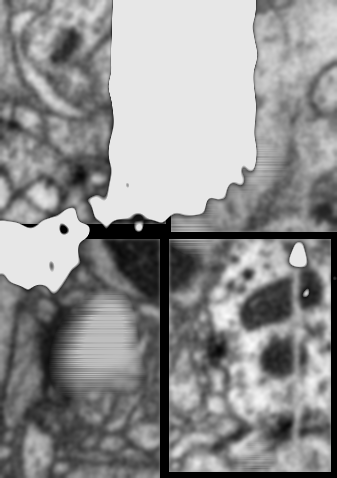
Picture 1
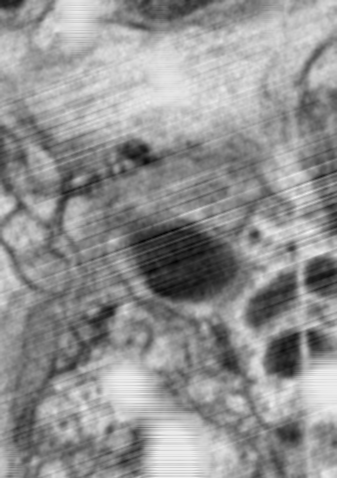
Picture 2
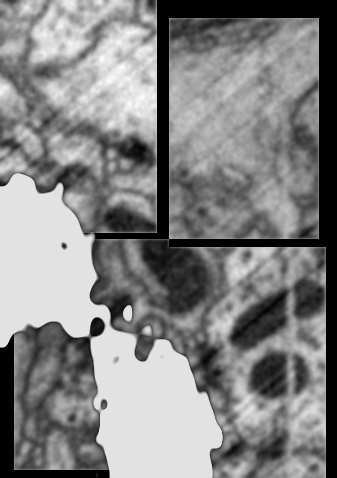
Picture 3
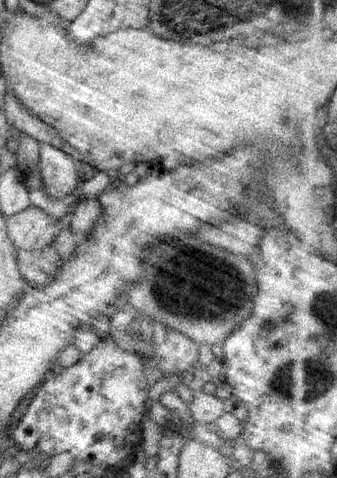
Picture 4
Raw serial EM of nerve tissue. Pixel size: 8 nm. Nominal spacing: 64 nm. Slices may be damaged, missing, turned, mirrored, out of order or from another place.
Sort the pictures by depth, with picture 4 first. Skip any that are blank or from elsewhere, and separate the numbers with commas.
4, 2, 3, 1

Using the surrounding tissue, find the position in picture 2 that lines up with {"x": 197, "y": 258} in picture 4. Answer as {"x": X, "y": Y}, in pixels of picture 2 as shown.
{"x": 191, "y": 241}

